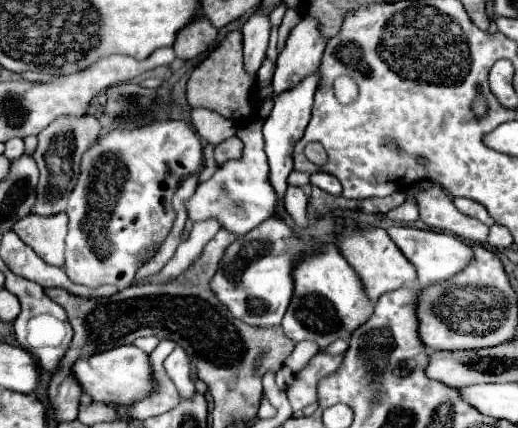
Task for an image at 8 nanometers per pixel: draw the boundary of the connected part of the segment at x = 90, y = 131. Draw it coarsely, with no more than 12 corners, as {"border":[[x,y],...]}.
{"border":[[94,115],[60,117],[38,133],[32,213],[56,215],[102,131]]}

